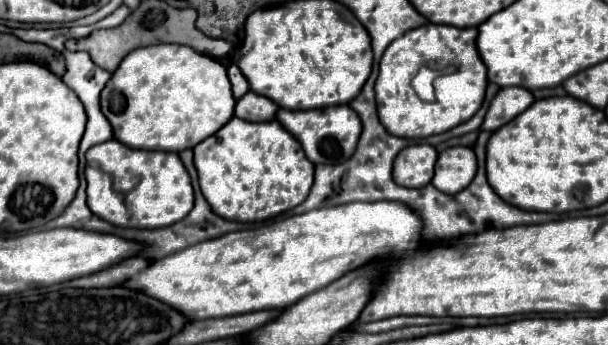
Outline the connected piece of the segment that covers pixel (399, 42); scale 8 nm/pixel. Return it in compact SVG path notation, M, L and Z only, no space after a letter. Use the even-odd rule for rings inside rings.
M425 24L415 30L405 32L403 36L399 36L397 40L393 40L387 46L387 50L381 58L379 76L375 82L375 102L377 102L379 122L385 126L385 130L389 130L389 134L395 134L399 138L429 138L433 134L443 134L443 132L467 122L481 108L485 88L487 88L487 68L485 68L483 60L479 58L475 38L477 38L477 28L451 28L451 26L439 26L439 24ZM423 64L435 66L435 68L439 68L439 66L457 68L456 71L441 75L434 81L435 102L423 102L421 98L417 98L415 90L411 88L411 80Z

